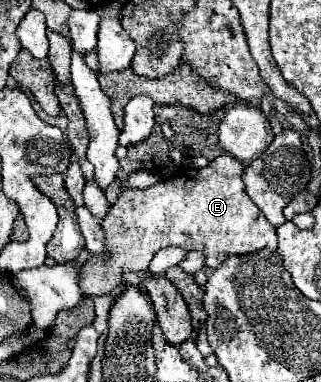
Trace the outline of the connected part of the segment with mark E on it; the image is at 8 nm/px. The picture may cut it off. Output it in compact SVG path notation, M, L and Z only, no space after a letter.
M222 154L212 160L206 168L180 168L172 178L166 178L150 188L122 188L116 204L108 210L102 228L106 234L106 248L110 258L92 256L80 274L80 286L86 296L104 296L114 292L122 284L124 272L146 272L154 254L166 246L180 246L184 250L200 250L206 256L208 268L218 268L226 256L252 254L262 248L276 250L276 228L266 220L266 216L248 198L242 182L244 166L230 154Z

